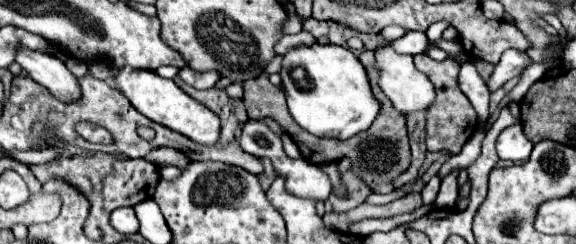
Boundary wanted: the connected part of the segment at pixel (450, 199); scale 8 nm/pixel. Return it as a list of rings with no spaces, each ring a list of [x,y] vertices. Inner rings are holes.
[[[460,168],[448,172],[442,180],[442,186],[440,186],[440,194],[438,198],[434,200],[434,208],[448,208],[452,210],[454,204],[456,204],[456,198],[458,198],[458,174],[460,174]]]

